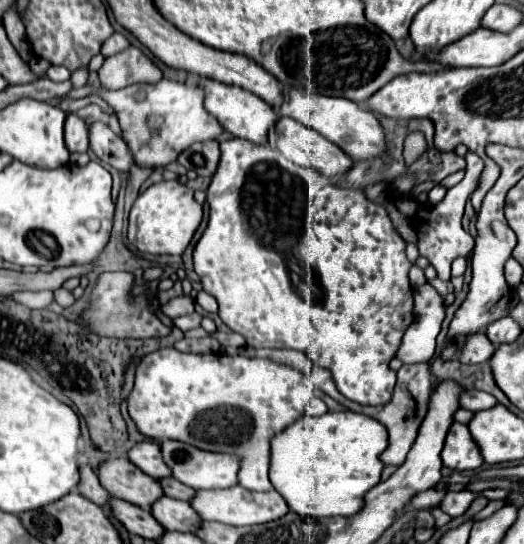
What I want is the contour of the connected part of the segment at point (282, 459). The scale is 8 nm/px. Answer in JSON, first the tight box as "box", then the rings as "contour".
{"box":[269,411,387,517],"contour":[[[341,411],[341,413],[325,413],[321,417],[309,417],[309,415],[303,415],[301,419],[297,419],[293,425],[289,425],[287,429],[283,429],[281,433],[277,433],[273,439],[271,439],[271,467],[269,467],[269,479],[273,483],[273,487],[285,497],[287,505],[297,511],[299,515],[303,517],[327,517],[327,515],[353,515],[357,513],[361,507],[363,507],[363,497],[365,493],[375,487],[379,483],[379,477],[381,477],[381,471],[383,471],[383,463],[379,461],[379,453],[387,447],[387,431],[385,427],[371,419],[371,417],[365,417],[361,413],[353,413],[353,411]]]}

